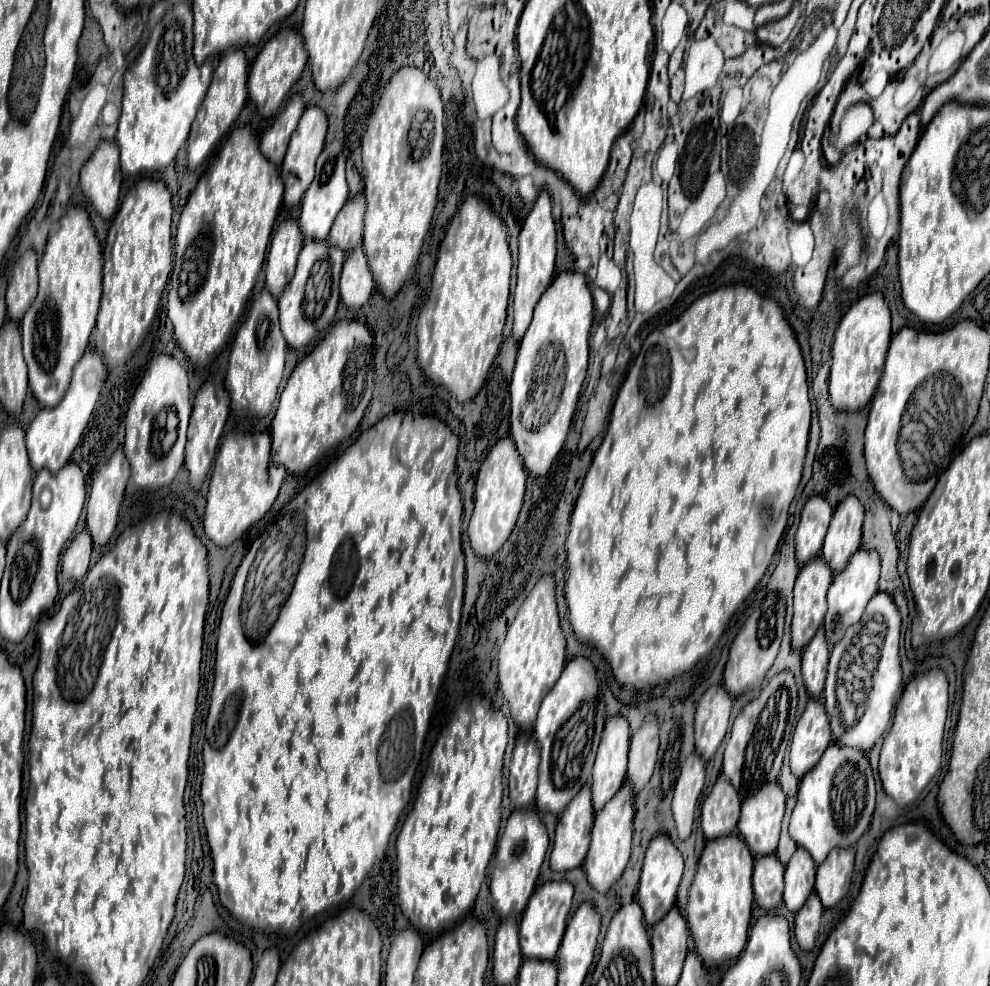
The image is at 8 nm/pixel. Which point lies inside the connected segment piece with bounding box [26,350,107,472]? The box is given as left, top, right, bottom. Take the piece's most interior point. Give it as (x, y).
(50, 440)

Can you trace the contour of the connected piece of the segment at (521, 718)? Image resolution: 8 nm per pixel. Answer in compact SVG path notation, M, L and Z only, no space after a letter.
M543 576L523 606L519 608L507 638L499 650L499 688L511 708L511 716L521 732L531 732L545 694L555 686L565 668L565 638L559 628L555 604L555 580Z

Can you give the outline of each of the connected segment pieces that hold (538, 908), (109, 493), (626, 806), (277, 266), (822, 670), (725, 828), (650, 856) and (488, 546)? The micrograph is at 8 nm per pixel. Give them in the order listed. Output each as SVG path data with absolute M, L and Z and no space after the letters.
M565 880L547 882L533 892L533 898L529 900L529 906L525 908L525 914L521 918L521 930L519 930L521 952L525 958L535 958L535 960L553 960L555 958L561 938L565 934L567 914L571 910L571 898L573 898L573 886Z
M115 450L111 460L97 472L87 502L87 532L95 546L105 546L115 532L125 484L129 478L129 462L123 450Z
M625 782L625 786L621 786L621 794L617 794L617 798L613 798L613 802L609 802L609 806L605 806L605 810L601 810L601 814L595 814L595 824L593 824L593 832L591 832L591 846L585 858L585 874L589 884L597 890L597 892L607 892L623 874L629 856L631 856L631 834L633 834L633 792L629 790L629 784Z
M285 220L283 224L279 224L277 232L273 234L271 248L267 254L267 266L265 266L265 274L267 274L265 286L275 298L279 298L285 286L291 282L301 248L303 248L303 234L297 222Z
M817 630L813 640L803 650L803 682L811 698L819 698L825 686L829 664L829 648L825 642L825 632Z
M721 774L711 794L703 802L701 810L701 828L707 840L729 836L739 822L741 798L733 784Z
M665 834L653 838L645 852L645 862L643 862L643 872L639 880L639 892L637 892L637 902L641 904L645 922L649 926L659 922L675 906L675 896L677 896L679 882L681 882L681 874L683 874L683 856L675 848L671 838Z
M501 438L501 442L497 442L497 446L493 446L493 450L487 454L475 482L475 510L469 522L469 540L477 556L495 556L511 536L523 505L525 480L527 472L517 448L513 446L513 440Z

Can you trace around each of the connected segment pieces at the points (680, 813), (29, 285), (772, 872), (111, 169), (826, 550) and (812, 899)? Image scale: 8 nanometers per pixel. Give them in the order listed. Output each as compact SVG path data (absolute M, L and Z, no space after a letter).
M691 754L681 768L679 780L673 790L673 816L681 840L687 840L693 830L695 808L705 784L705 762L699 754Z
M27 250L13 268L7 286L7 316L13 322L21 322L27 308L37 296L37 254Z
M775 854L757 858L755 868L753 868L753 892L755 892L755 902L771 910L783 900L783 872L785 866L777 860Z
M101 142L81 168L81 190L103 220L111 220L119 208L121 180L117 144Z
M857 496L845 498L841 506L835 508L829 532L823 544L823 558L833 572L841 572L849 558L861 546L861 524L863 524L863 506Z
M815 892L809 896L805 906L795 914L795 940L805 952L813 950L815 946L821 926L821 914L823 914L823 906Z

